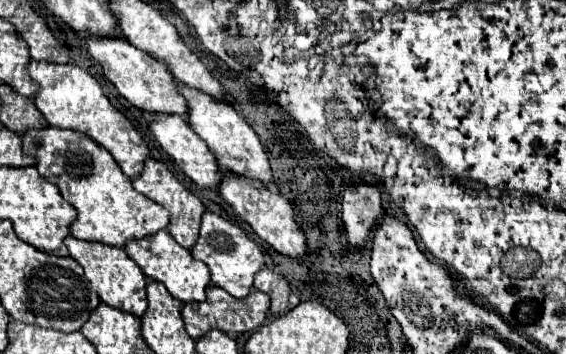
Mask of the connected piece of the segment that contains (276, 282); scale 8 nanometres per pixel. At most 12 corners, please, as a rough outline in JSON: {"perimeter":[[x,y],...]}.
{"perimeter":[[271,269],[255,275],[255,289],[271,297],[271,313],[283,315],[289,281]]}

